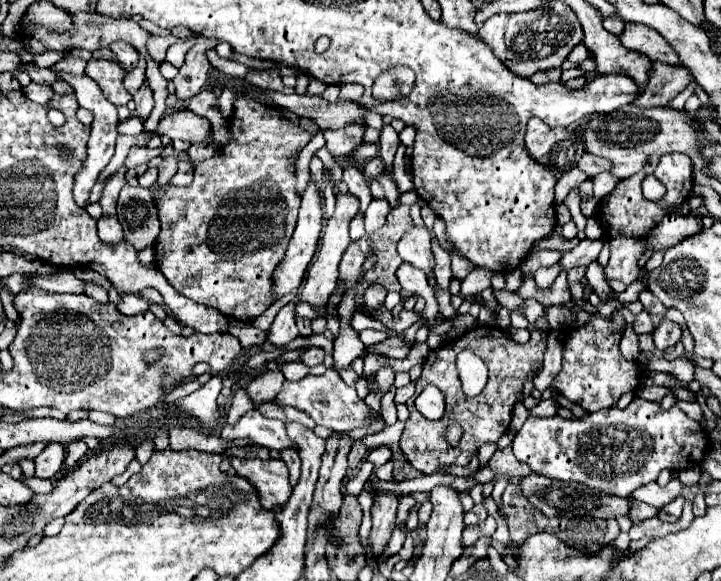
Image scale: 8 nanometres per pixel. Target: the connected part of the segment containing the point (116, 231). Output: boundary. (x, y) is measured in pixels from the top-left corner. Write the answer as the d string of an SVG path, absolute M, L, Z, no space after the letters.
M101 216L97 220L99 228L99 238L107 244L117 244L123 240L123 228L119 228L117 216Z

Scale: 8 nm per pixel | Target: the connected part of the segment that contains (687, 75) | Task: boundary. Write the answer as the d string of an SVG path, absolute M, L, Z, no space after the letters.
M651 62L649 82L645 88L645 94L635 102L641 108L657 108L657 106L669 106L671 100L689 84L693 82L691 70L685 66L669 66L663 62Z

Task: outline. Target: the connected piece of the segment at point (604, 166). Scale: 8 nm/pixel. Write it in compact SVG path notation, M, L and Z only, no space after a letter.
M585 154L583 160L577 162L577 168L581 168L585 174L589 176L595 176L599 172L607 172L611 170L611 162L609 160L603 160L599 156L593 156L593 154Z

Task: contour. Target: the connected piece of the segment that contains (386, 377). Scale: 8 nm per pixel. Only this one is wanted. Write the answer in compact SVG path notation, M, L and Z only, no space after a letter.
M383 366L383 368L377 372L375 380L377 380L379 388L381 388L381 394L383 394L389 386L393 386L393 378L395 378L395 370L393 370L391 366Z

